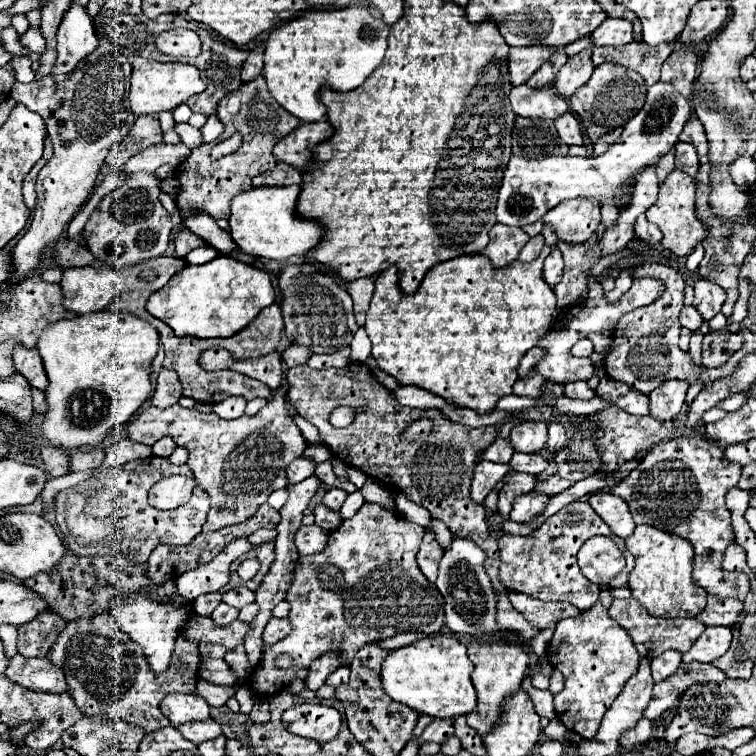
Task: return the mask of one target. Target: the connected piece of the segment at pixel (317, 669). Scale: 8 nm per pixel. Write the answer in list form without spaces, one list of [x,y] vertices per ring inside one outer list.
[[[325,652],[325,656],[319,656],[311,666],[309,666],[309,676],[305,678],[307,688],[317,690],[325,684],[327,676],[335,672],[341,666],[341,656],[337,652]]]

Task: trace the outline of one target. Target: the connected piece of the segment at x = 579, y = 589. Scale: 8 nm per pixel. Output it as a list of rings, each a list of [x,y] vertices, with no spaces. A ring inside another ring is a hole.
[[[571,502],[569,506],[561,508],[557,514],[553,514],[537,532],[531,532],[529,536],[501,536],[499,538],[499,550],[501,550],[501,582],[513,590],[523,592],[531,598],[543,600],[543,602],[559,602],[567,600],[579,610],[587,610],[593,602],[599,598],[599,586],[589,582],[581,570],[577,568],[577,552],[583,546],[585,540],[589,540],[595,534],[609,536],[613,540],[619,540],[611,528],[593,512],[593,508],[587,502]]]

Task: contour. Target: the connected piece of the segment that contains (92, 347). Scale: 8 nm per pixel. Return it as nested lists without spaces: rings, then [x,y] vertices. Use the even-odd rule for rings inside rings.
[[[101,310],[49,324],[37,342],[49,380],[45,390],[47,412],[43,414],[43,422],[39,426],[43,442],[53,448],[63,448],[65,452],[95,448],[111,434],[115,426],[129,422],[137,408],[151,396],[151,364],[157,354],[157,346],[159,332],[149,322],[129,312]]]

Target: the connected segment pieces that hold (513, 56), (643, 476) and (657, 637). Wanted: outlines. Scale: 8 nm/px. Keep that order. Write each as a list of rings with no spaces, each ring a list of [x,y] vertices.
[[[511,48],[509,50],[509,74],[511,84],[525,84],[545,60],[559,48]]]
[[[697,432],[657,444],[657,448],[653,448],[627,478],[613,486],[611,492],[629,504],[635,524],[649,524],[663,532],[677,534],[693,544],[693,580],[705,588],[707,594],[745,600],[749,594],[749,578],[745,573],[725,572],[721,568],[725,548],[735,542],[725,494],[737,484],[739,476],[741,466],[729,464],[727,460],[723,462],[723,450]]]
[[[629,598],[629,600],[613,600],[611,608],[609,608],[609,616],[627,630],[627,634],[633,638],[637,650],[641,656],[647,658],[657,658],[659,654],[663,654],[665,650],[677,650],[677,652],[687,652],[693,642],[701,636],[701,632],[705,630],[705,626],[697,620],[697,618],[659,618],[659,616],[651,616],[637,600]]]

